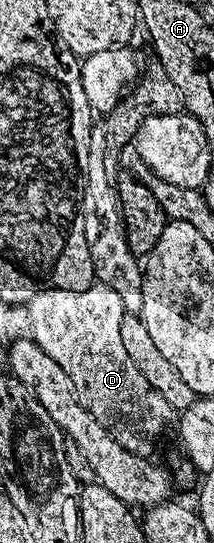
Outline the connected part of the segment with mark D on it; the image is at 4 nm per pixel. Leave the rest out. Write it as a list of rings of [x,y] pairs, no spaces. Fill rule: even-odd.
[[[100,282],[82,292],[46,288],[29,301],[27,311],[31,339],[67,372],[79,402],[120,446],[137,457],[148,457],[165,427],[174,423],[175,413],[123,350],[121,327],[127,313],[119,294]]]

